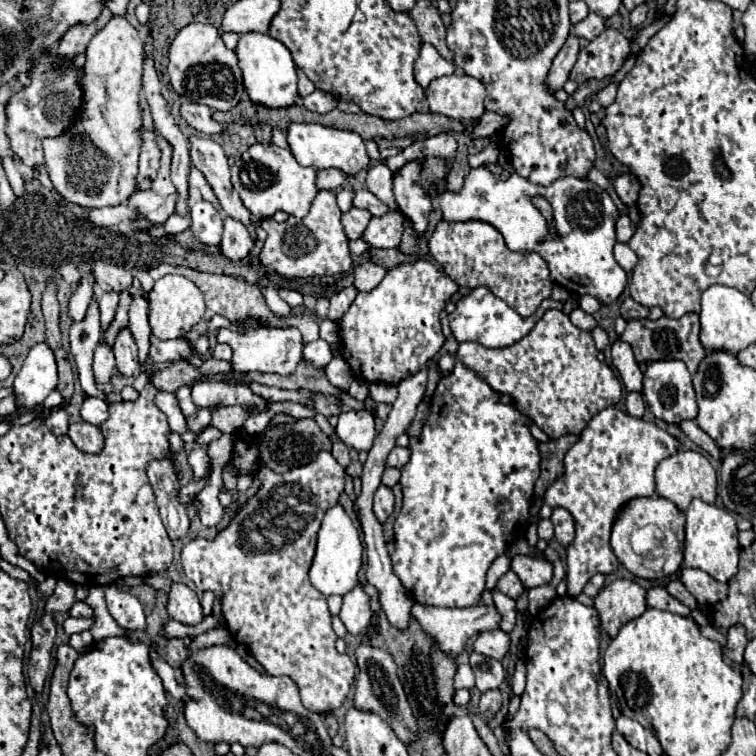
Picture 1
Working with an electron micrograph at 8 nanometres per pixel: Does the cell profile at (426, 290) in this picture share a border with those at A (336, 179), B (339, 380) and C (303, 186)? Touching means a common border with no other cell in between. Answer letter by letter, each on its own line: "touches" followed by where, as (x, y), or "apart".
A: apart
B: touches (349, 367)
C: apart

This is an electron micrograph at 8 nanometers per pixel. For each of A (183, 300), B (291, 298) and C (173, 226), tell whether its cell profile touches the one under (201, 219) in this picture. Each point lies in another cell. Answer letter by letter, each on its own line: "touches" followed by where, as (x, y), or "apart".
A: apart
B: apart
C: touches (190, 220)

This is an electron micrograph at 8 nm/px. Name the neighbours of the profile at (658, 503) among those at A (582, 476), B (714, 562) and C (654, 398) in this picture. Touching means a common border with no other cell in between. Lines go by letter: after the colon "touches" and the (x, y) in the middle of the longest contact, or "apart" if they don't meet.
A: touches (613, 523)
B: touches (684, 538)
C: apart

